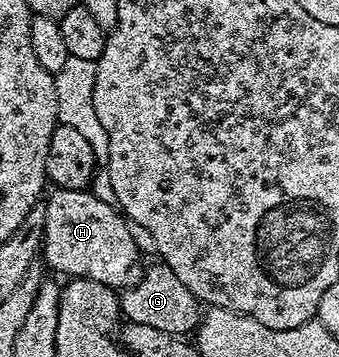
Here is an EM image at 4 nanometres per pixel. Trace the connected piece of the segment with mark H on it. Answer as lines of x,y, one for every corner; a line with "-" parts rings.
55,187
46,194
41,261
50,272
52,269
64,273
67,279
80,277
96,281
116,291
132,280
131,268
138,263
141,251
133,243
133,235
129,235
127,218
107,201
94,197
87,189

